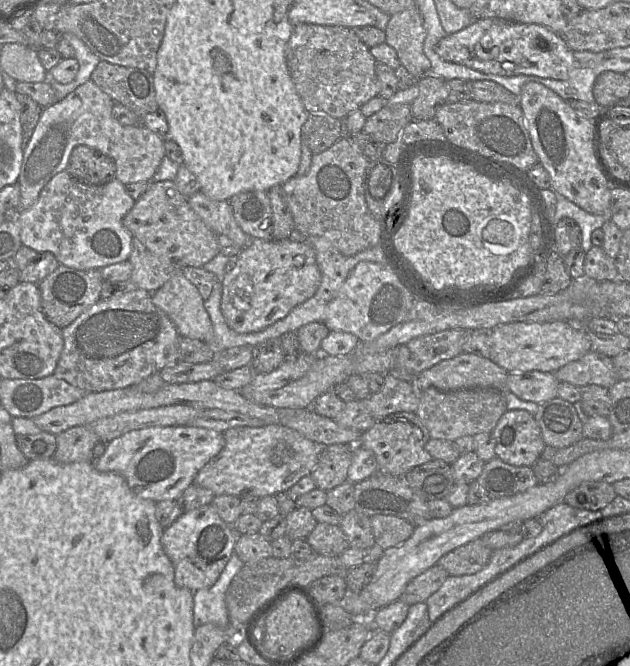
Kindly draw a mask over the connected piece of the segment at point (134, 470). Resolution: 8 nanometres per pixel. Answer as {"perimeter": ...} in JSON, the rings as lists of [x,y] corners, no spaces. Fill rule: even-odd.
{"perimeter":[[[192,425],[148,427],[127,432],[107,443],[102,456],[93,459],[93,465],[100,472],[121,475],[139,497],[158,503],[163,500],[177,500],[184,490],[194,483],[200,469],[216,456],[224,445],[224,434],[208,428]]]}

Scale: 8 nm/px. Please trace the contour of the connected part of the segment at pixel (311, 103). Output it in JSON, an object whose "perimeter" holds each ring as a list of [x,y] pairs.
{"perimeter":[[[299,24],[294,27],[287,43],[286,60],[292,81],[308,115],[326,113],[337,119],[345,119],[379,95],[377,61],[370,48],[350,28]]]}

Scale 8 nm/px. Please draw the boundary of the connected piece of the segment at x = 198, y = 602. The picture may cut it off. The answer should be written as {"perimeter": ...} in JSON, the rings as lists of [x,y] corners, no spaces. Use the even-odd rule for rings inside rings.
{"perimeter":[[[233,553],[216,583],[193,593],[193,623],[195,627],[215,624],[228,628],[229,616],[225,602],[226,591],[244,563]]]}

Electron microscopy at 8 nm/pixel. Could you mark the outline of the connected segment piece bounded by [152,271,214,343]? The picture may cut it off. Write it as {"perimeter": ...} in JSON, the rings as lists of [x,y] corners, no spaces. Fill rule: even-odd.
{"perimeter":[[[181,271],[152,293],[152,302],[169,317],[180,336],[212,342],[214,329],[204,300]]]}

